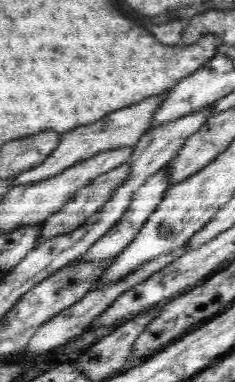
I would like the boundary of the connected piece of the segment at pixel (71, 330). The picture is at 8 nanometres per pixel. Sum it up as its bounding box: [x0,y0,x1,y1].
[25,246,183,355]

